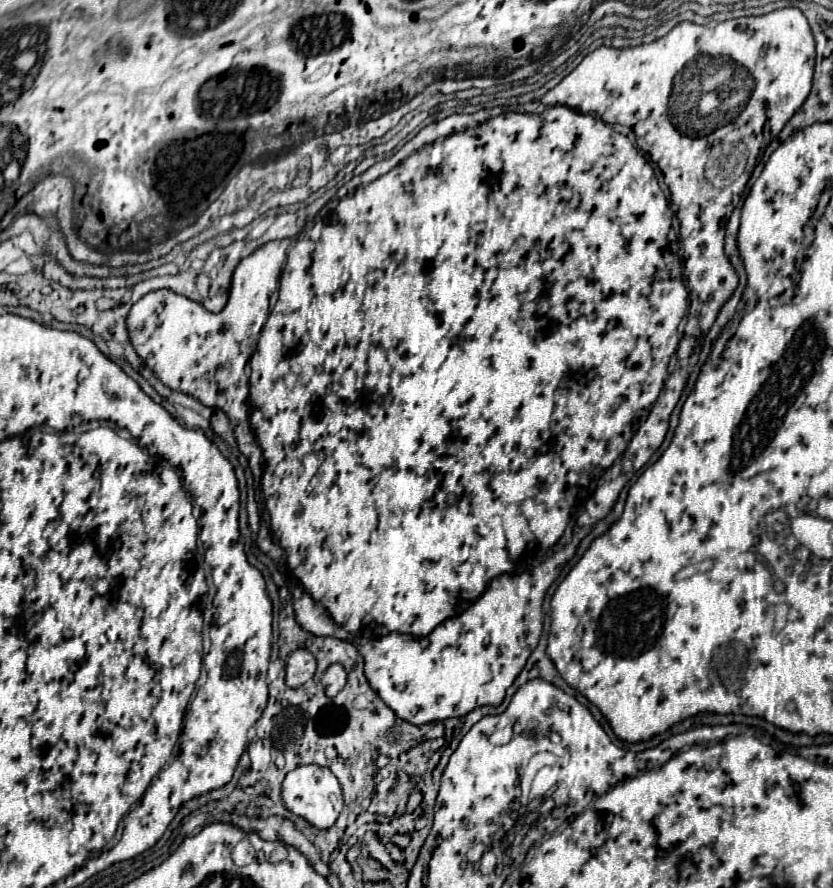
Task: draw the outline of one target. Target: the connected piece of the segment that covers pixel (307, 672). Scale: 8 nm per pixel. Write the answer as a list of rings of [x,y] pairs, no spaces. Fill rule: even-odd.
[[[295,650],[289,658],[287,658],[287,686],[289,688],[299,688],[305,682],[309,682],[313,678],[317,670],[317,660],[309,650]]]

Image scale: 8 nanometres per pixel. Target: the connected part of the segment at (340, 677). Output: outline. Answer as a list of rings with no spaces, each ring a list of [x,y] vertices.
[[[339,664],[329,666],[321,678],[321,684],[323,684],[327,696],[337,696],[337,692],[341,692],[341,688],[345,686],[345,682],[347,682],[347,672]]]

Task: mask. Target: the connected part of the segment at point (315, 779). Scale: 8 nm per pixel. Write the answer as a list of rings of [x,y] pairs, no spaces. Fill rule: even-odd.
[[[297,766],[291,770],[283,782],[283,800],[285,806],[297,814],[309,820],[315,828],[329,828],[335,824],[337,816],[343,810],[343,790],[335,774],[323,766]]]

